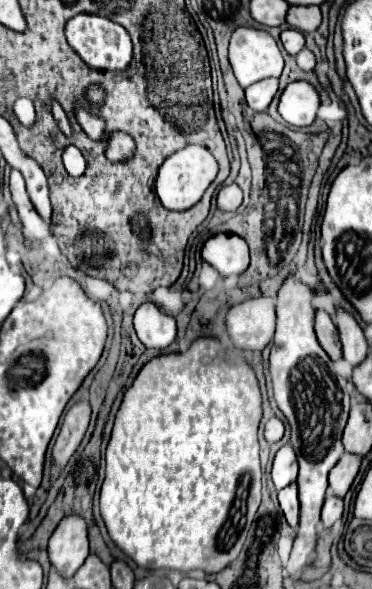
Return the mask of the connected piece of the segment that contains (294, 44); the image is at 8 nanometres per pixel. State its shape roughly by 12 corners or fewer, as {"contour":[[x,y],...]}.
{"contour":[[286,28],[280,40],[290,56],[304,48],[304,36]]}

